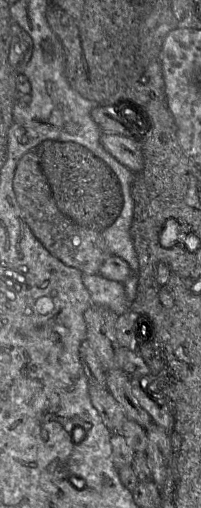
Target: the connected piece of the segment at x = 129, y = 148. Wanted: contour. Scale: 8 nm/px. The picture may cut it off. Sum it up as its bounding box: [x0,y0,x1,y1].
[100,132,144,173]

